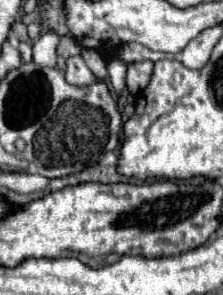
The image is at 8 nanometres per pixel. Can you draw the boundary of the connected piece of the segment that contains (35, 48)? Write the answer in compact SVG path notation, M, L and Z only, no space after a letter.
M48 28L46 32L42 32L40 38L32 42L32 60L38 66L56 66L58 42L60 42L60 36L54 30Z

